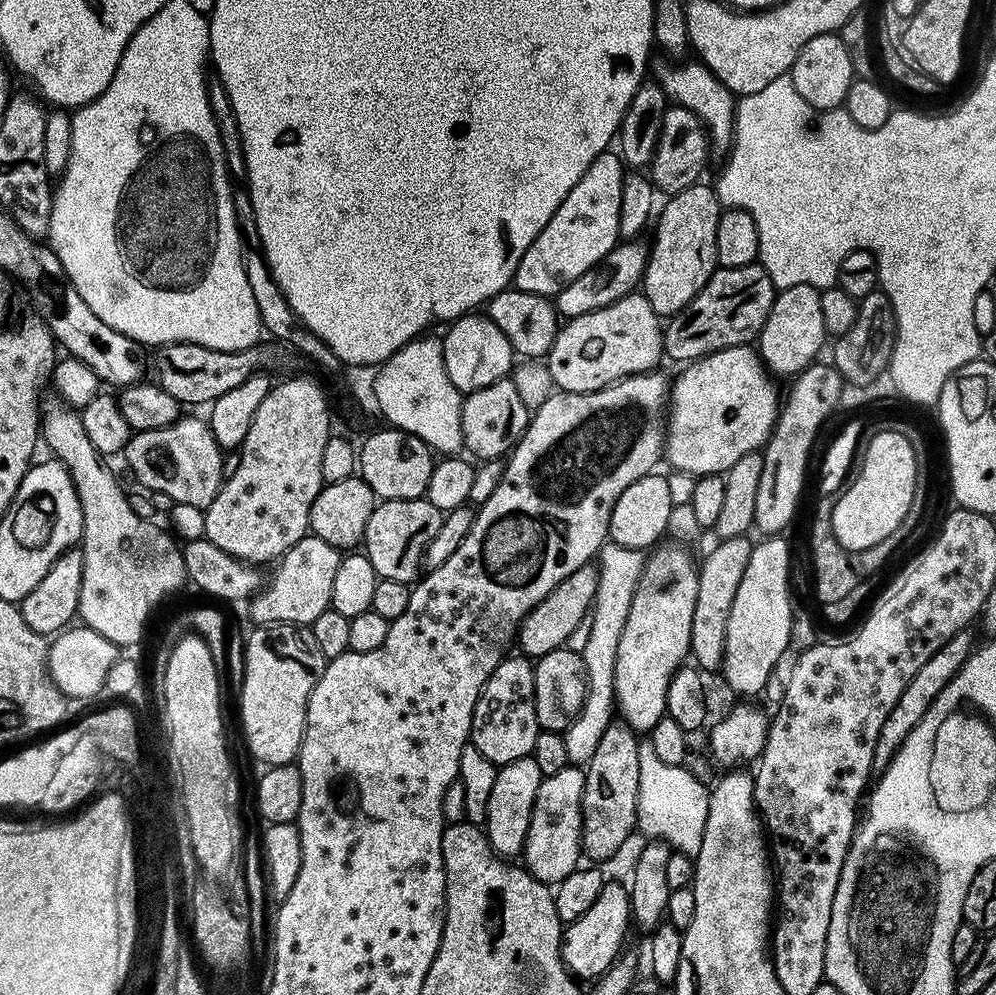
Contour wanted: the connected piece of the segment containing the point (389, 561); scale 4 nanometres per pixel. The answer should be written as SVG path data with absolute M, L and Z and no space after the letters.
M426 498L380 500L368 519L362 548L370 558L379 579L412 582L421 575L420 564L422 568L422 561L425 559L430 542L443 525L444 516L442 512Z

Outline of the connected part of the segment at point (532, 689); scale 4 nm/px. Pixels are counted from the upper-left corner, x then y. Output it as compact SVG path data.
M512 654L501 660L480 691L472 719L470 742L494 765L531 756L542 731L536 717L536 670L531 659Z

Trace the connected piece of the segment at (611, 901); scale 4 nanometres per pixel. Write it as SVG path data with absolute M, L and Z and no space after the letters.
M605 883L602 894L578 918L574 923L567 925L563 929L560 942L560 956L564 959L564 965L573 977L592 976L599 978L617 963L616 955L620 952L620 947L624 944L624 935L630 928L630 892L627 887L620 884Z

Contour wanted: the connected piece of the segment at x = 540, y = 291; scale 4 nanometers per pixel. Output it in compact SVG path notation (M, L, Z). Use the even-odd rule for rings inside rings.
M609 150L598 154L598 158L590 162L586 174L582 174L574 190L570 190L570 194L566 194L558 210L554 210L554 218L546 222L542 234L538 234L538 238L534 238L526 254L522 254L522 262L518 262L516 271L515 287L521 292L533 292L539 296L552 298L570 282L574 282L574 278L586 274L586 270L596 267L603 261L604 255L611 252L621 239L620 211L622 210L622 182L625 175L626 165L615 151Z

